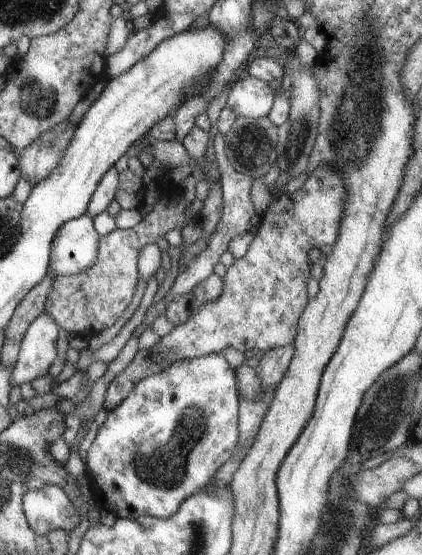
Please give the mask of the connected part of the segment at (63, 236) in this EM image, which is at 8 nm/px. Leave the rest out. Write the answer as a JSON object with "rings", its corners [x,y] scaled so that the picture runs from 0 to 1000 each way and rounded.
{"rings":[[[204,384],[156,398],[130,422],[114,488],[166,497],[201,488],[230,467],[237,423]]]}

